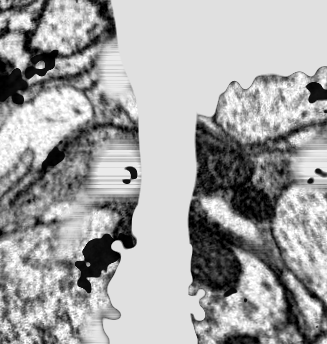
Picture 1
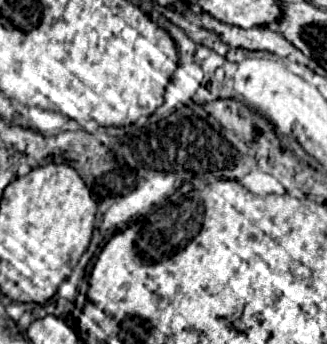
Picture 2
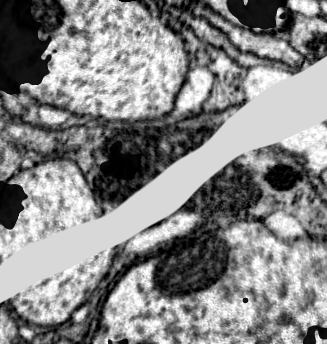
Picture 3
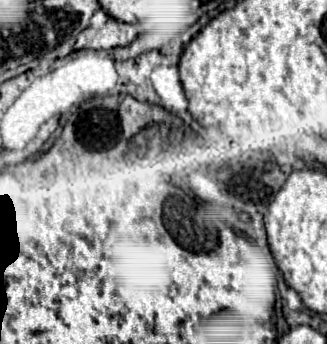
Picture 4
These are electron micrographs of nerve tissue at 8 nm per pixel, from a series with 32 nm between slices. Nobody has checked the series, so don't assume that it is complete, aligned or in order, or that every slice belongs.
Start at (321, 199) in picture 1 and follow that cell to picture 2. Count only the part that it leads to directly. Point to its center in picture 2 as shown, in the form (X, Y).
(44, 221)

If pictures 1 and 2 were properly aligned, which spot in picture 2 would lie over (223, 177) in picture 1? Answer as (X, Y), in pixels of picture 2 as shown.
(151, 157)

